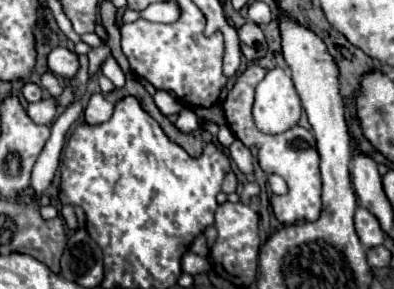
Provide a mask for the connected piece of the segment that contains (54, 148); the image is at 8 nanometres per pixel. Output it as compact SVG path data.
M72 103L72 105L68 105L68 109L52 125L52 135L50 135L46 147L42 149L34 169L32 169L32 187L34 187L36 195L42 195L42 191L46 187L50 187L50 183L52 183L52 179L56 175L58 163L60 163L64 137L66 137L70 125L82 115L82 111L84 111L82 103Z

